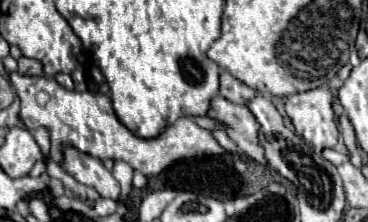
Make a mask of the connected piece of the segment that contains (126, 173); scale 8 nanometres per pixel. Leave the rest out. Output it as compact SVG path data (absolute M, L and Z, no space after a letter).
M115 160L113 164L113 176L117 178L117 182L121 184L121 202L127 198L129 190L131 190L131 176L133 176L133 168L123 162L123 160Z

